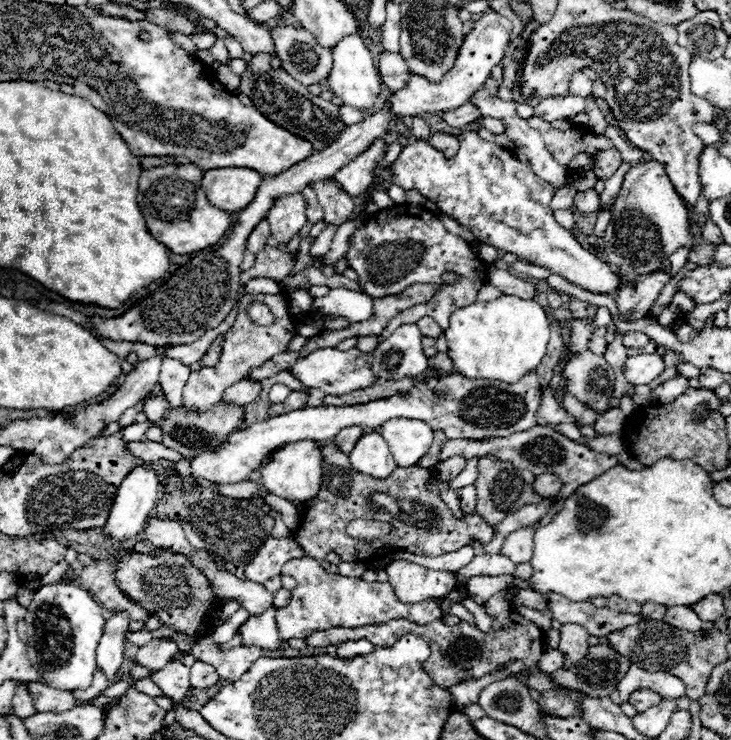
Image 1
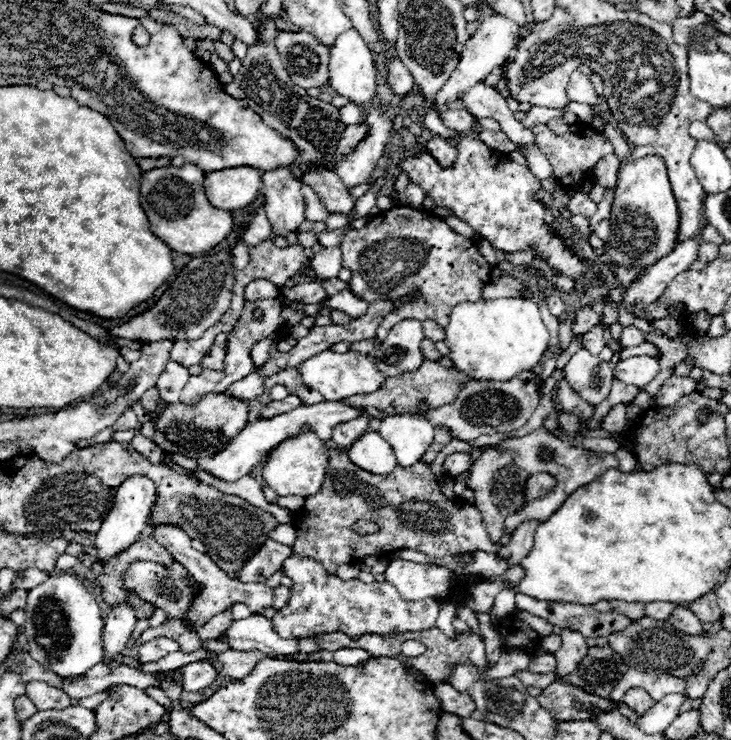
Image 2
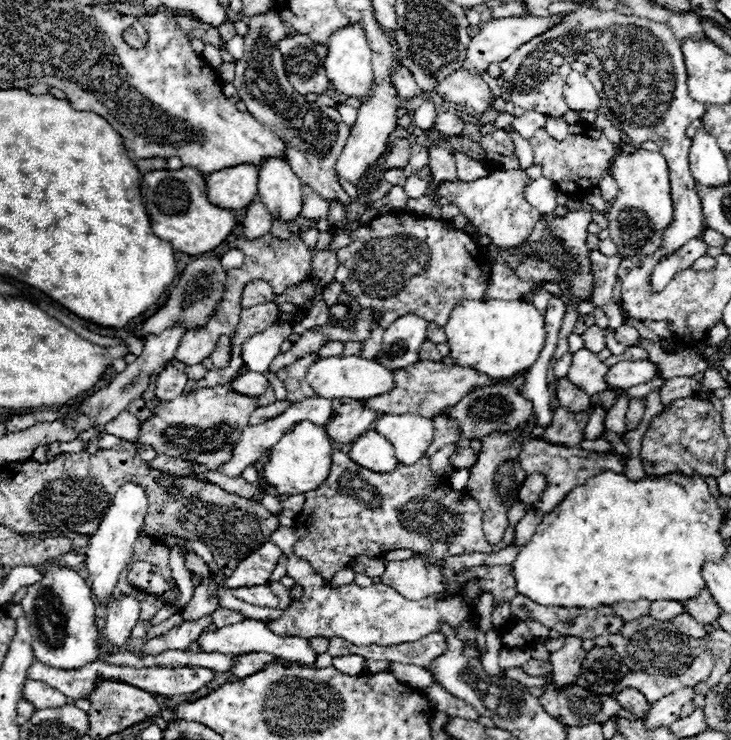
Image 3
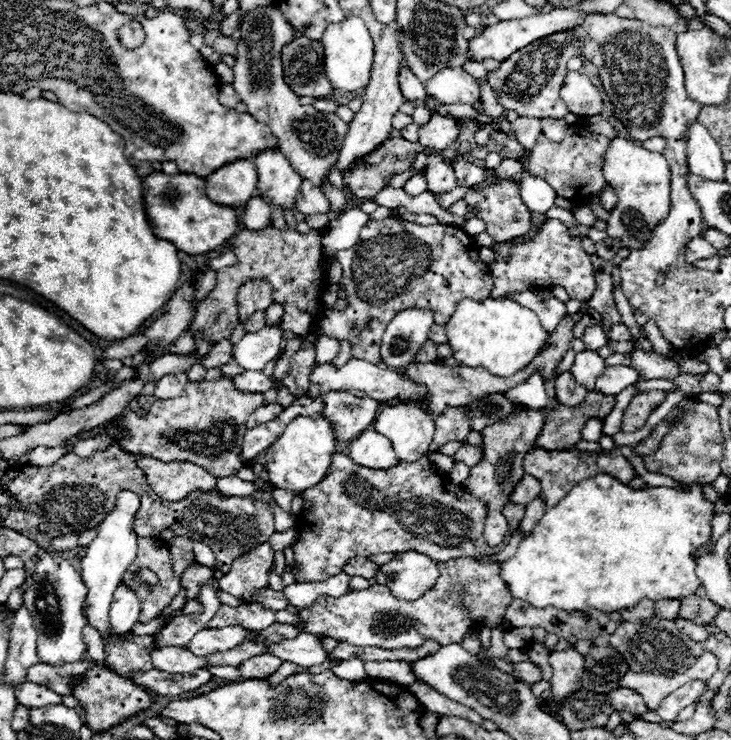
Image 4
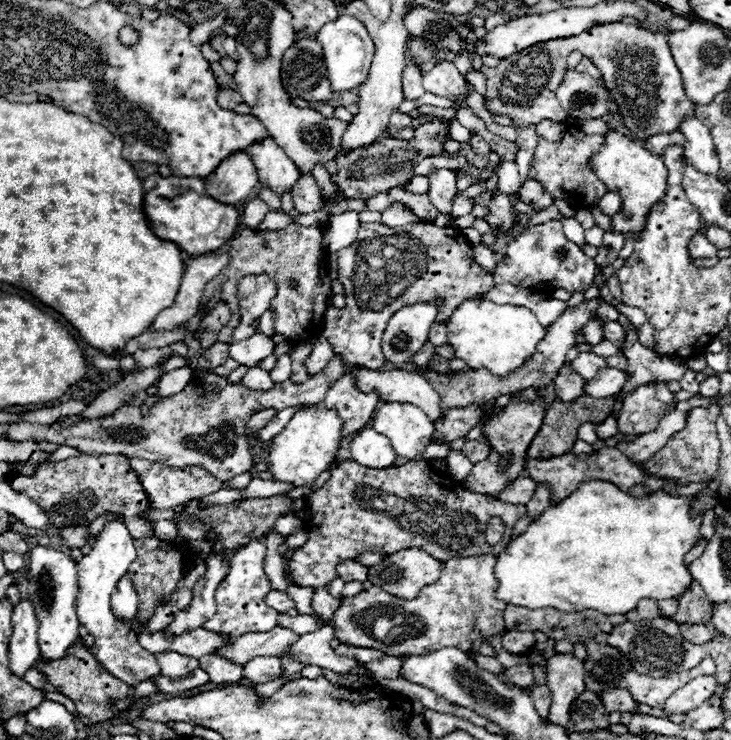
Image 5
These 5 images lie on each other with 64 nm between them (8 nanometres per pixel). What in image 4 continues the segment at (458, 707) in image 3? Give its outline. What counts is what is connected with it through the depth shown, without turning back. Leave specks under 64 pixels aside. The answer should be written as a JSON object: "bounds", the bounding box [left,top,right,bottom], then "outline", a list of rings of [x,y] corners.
{"bounds":[406,684,484,724],"outline":[[[412,684],[412,686],[406,686],[416,698],[418,702],[422,702],[422,706],[430,712],[438,712],[442,716],[460,716],[460,718],[466,718],[474,724],[482,724],[484,718],[480,714],[476,714],[472,708],[466,708],[464,704],[458,704],[450,698],[446,698],[444,694],[440,694],[438,690],[434,690],[432,686],[426,686],[426,684]]]}

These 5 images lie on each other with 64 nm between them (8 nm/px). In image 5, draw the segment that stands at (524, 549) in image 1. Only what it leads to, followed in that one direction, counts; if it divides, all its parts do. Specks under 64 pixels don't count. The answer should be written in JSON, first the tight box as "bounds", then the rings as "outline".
{"bounds":[526,484,550,520],"outline":[[[538,484],[538,490],[536,490],[534,498],[526,504],[526,514],[532,520],[536,520],[546,508],[550,508],[550,490],[548,490],[548,486]]]}

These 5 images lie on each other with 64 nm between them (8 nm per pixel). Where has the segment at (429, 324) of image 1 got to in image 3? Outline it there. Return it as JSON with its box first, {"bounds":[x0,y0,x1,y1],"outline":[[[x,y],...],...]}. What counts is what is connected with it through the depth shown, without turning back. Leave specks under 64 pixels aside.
{"bounds":[426,322,446,344],"outline":[[[430,322],[430,324],[428,324],[428,330],[426,330],[426,338],[428,338],[430,342],[434,342],[434,344],[446,342],[444,328],[442,328],[442,326],[438,326],[438,324],[434,324],[434,322]]]}

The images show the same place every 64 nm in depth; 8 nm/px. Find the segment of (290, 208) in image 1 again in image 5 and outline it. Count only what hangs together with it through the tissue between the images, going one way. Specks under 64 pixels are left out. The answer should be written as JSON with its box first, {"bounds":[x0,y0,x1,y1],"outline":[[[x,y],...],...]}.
{"bounds":[248,138,300,196],"outline":[[[266,138],[262,144],[254,144],[248,154],[256,166],[260,186],[270,188],[276,196],[292,192],[300,178],[300,170],[286,156],[286,152],[272,142],[272,138]]]}

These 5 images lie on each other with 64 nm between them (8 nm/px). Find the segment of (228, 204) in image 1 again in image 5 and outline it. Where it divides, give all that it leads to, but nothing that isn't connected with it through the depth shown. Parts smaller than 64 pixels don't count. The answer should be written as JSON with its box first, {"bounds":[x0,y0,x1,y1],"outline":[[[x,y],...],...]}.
{"bounds":[204,152,258,204],"outline":[[[236,152],[222,160],[220,166],[204,178],[206,194],[222,204],[240,204],[254,194],[258,174],[252,158],[246,152]]]}

